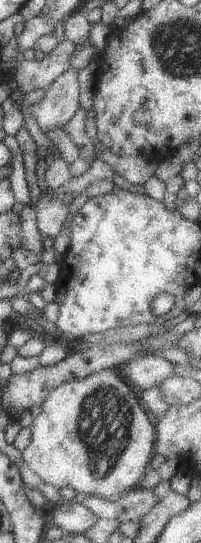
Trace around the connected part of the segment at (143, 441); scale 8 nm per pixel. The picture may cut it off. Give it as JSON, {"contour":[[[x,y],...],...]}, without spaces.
{"contour":[[[113,368],[92,373],[87,377],[62,383],[52,389],[40,405],[42,412],[34,417],[31,443],[22,451],[31,471],[45,484],[58,489],[72,487],[76,493],[97,496],[104,500],[118,499],[138,486],[150,469],[155,455],[156,429],[137,400],[135,392]]]}

